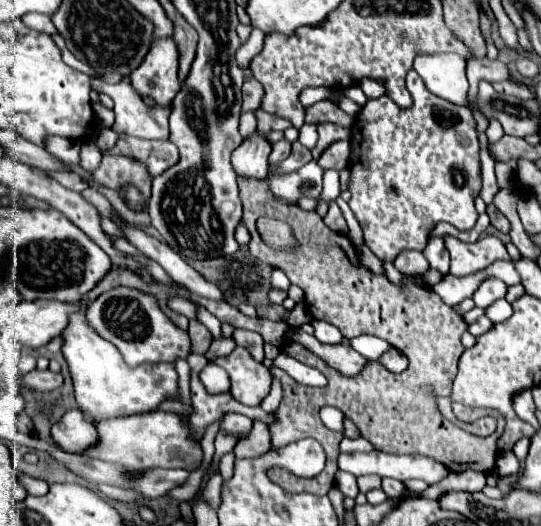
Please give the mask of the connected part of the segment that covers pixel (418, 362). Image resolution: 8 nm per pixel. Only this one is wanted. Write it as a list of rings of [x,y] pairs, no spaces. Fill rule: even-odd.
[[[239,179],[239,193],[243,201],[243,225],[251,233],[249,253],[255,259],[269,263],[271,267],[281,269],[293,285],[299,285],[305,291],[305,305],[313,319],[323,319],[335,325],[347,339],[363,333],[381,337],[389,345],[397,347],[409,359],[409,367],[399,375],[393,375],[379,363],[369,361],[361,371],[361,375],[345,377],[339,375],[335,369],[327,367],[317,355],[313,355],[301,343],[295,341],[285,343],[283,351],[289,357],[319,369],[327,377],[327,385],[325,387],[301,385],[293,377],[289,377],[283,369],[271,367],[273,375],[279,377],[283,383],[283,401],[279,409],[273,413],[273,423],[269,423],[271,449],[281,449],[293,441],[313,437],[325,449],[327,463],[321,475],[313,479],[289,475],[289,471],[281,467],[269,469],[269,479],[289,493],[309,491],[315,495],[327,495],[327,491],[333,487],[335,473],[338,470],[340,442],[344,435],[328,429],[319,421],[317,411],[321,405],[333,405],[337,409],[343,409],[345,417],[355,421],[355,425],[361,429],[361,435],[365,435],[375,445],[375,449],[383,453],[431,455],[431,459],[437,459],[449,471],[461,471],[467,467],[483,473],[491,471],[499,453],[495,447],[497,435],[489,437],[471,435],[455,427],[437,409],[437,397],[451,393],[451,383],[457,375],[457,363],[465,351],[461,343],[461,335],[467,331],[465,315],[459,313],[455,307],[443,303],[441,297],[427,285],[417,285],[409,277],[403,281],[403,285],[395,285],[387,279],[387,275],[377,275],[369,271],[359,261],[357,251],[347,235],[329,229],[315,211],[303,211],[297,205],[287,205],[281,199],[275,199],[267,189],[265,181]],[[263,215],[287,221],[293,227],[301,247],[295,253],[273,251],[271,247],[267,247],[255,229],[257,217]]]

